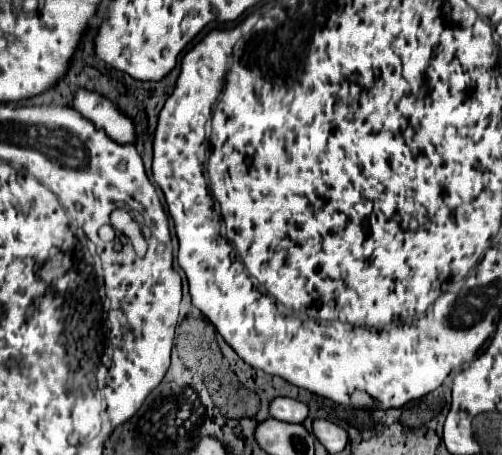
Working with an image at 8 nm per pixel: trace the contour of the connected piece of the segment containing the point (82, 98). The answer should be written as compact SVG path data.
M79 91L73 99L73 109L77 109L83 117L95 123L95 127L105 129L105 133L115 139L117 143L133 143L135 141L135 129L133 121L117 111L117 107L101 97L99 93L91 91Z

